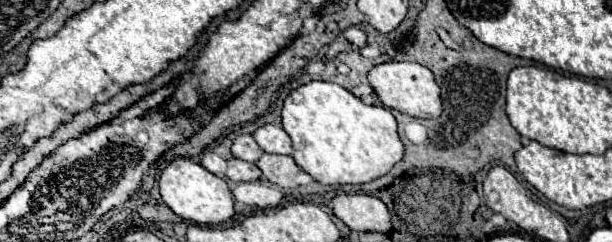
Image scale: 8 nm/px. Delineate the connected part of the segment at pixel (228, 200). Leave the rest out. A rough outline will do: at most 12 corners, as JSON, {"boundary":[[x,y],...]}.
{"boundary":[[190,158],[162,170],[164,204],[184,220],[234,214],[228,184]]}

